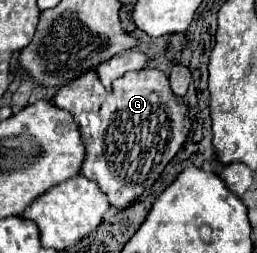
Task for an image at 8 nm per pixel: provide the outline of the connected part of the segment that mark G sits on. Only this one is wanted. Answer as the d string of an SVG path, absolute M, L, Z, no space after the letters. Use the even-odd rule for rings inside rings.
M161 70L127 72L105 88L97 72L87 72L57 92L53 104L71 112L79 124L87 158L83 176L101 186L111 206L125 208L153 186L169 160L183 146L191 128L187 104L175 98Z

